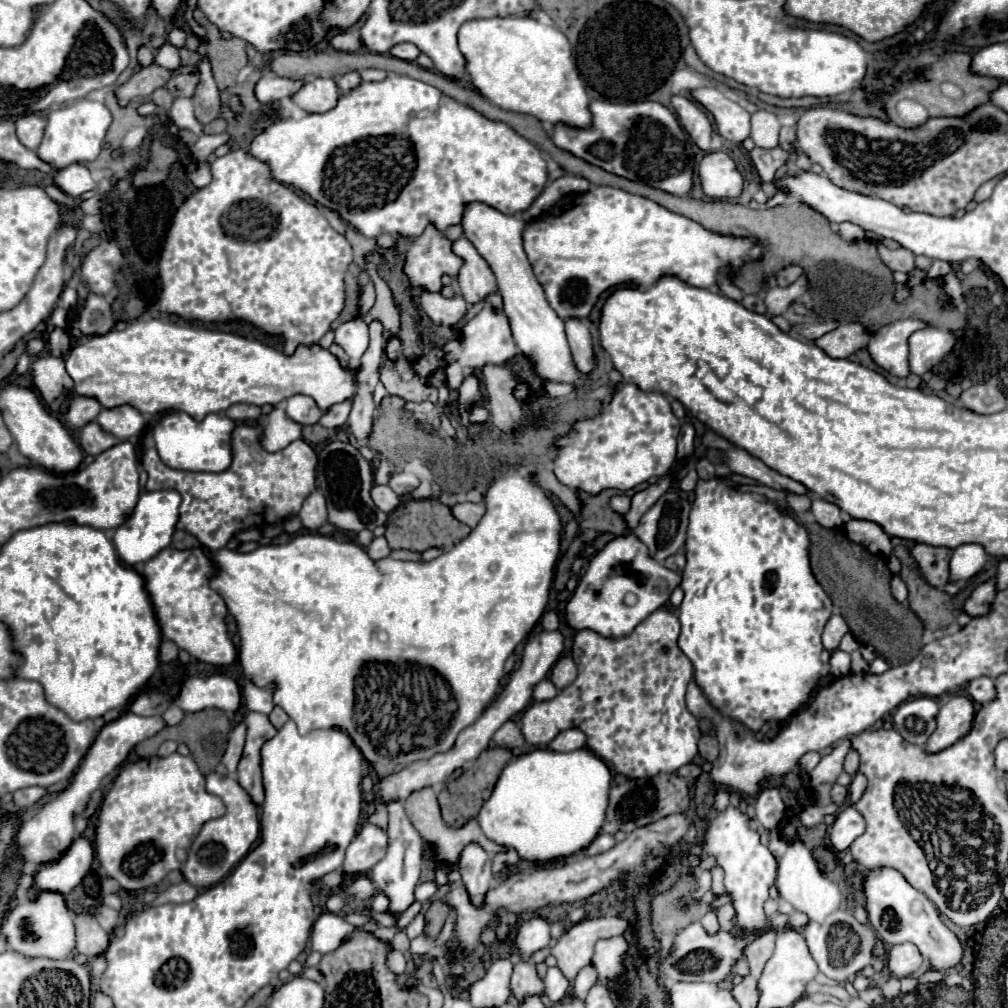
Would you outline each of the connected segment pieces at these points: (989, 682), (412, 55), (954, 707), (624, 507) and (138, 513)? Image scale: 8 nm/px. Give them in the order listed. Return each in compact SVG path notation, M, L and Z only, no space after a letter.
M982 676L982 678L976 678L968 684L968 694L974 702L978 704L988 704L996 698L996 688L994 688L994 680L988 678L988 676Z
M396 44L392 50L390 50L392 56L400 58L400 60L408 60L408 62L414 62L418 56L420 56L420 50L416 44Z
M954 696L942 704L936 720L938 728L926 744L928 752L940 752L968 734L974 720L974 702L966 696Z
M612 496L610 498L610 508L618 514L626 514L630 508L630 498L628 496Z
M174 490L142 492L140 500L136 502L136 508L128 516L128 520L124 520L124 524L120 524L120 528L116 528L116 532L114 532L112 542L114 542L114 548L120 556L120 560L128 566L136 566L136 564L148 562L160 550L170 546L174 526L176 526L178 516L180 516L178 506L180 506L180 494Z

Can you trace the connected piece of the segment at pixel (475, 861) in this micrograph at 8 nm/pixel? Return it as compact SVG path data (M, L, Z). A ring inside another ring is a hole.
M468 844L460 856L458 870L462 874L462 882L476 906L484 902L484 894L490 890L492 884L492 870L490 870L490 856L478 844Z

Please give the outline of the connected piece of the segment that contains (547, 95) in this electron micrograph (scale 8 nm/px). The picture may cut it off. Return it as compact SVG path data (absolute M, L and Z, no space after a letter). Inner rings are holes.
M478 18L466 22L458 32L458 44L468 60L468 74L474 86L496 106L512 112L524 112L550 124L568 124L574 128L590 128L590 98L578 76L568 38L554 26L534 18Z

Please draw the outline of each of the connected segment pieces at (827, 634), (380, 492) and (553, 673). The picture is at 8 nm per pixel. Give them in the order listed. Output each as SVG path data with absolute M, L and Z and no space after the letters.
M832 614L824 626L824 634L822 634L822 644L826 650L836 650L842 636L848 632L848 626L844 622L844 618L840 614Z
M374 486L372 488L372 500L386 514L390 514L400 504L400 498L388 486Z
M562 656L562 658L554 664L554 668L550 670L550 680L552 680L552 684L554 684L558 690L562 690L562 688L566 688L568 684L572 684L572 680L576 680L576 676L578 676L576 664L574 664L574 660L572 660L570 656Z

